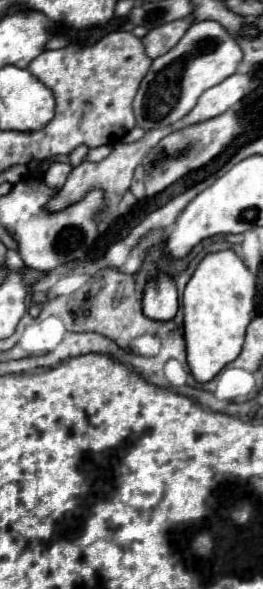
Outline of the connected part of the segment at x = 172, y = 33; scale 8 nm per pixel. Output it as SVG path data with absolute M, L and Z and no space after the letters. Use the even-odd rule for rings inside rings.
M181 18L181 20L173 20L167 24L161 24L157 28L151 28L147 32L147 36L141 38L143 46L145 46L145 54L149 58L159 58L161 54L169 52L173 46L177 46L177 42L183 38L185 30L189 30L191 20L189 18Z

